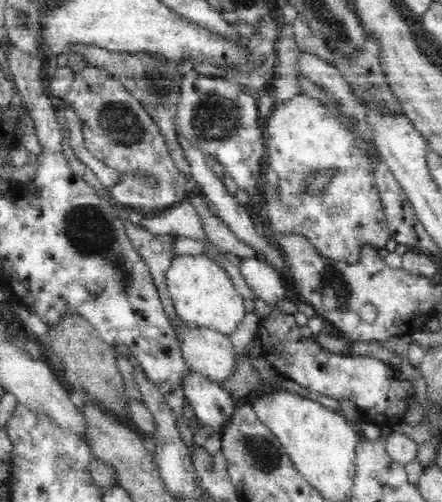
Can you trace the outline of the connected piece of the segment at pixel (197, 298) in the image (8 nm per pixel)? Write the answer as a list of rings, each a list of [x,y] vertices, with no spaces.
[[[204,254],[171,260],[166,283],[172,305],[188,332],[213,331],[233,336],[247,316],[244,296],[235,289],[223,268],[213,264]]]

